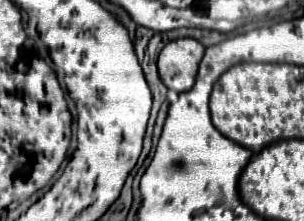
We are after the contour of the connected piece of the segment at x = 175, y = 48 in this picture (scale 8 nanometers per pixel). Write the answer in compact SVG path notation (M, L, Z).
M178 38L168 42L158 56L158 74L162 82L174 92L190 90L202 54L204 46L194 38Z

